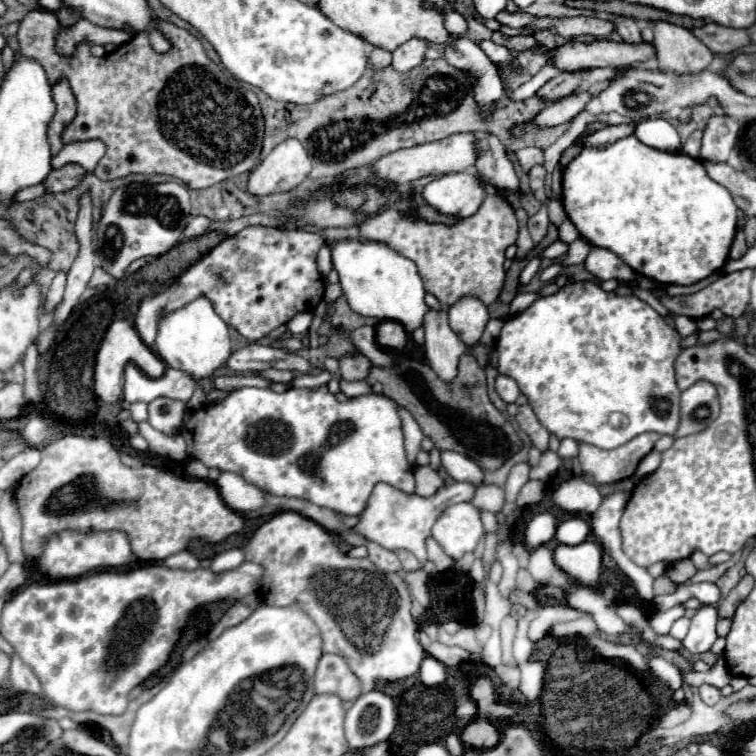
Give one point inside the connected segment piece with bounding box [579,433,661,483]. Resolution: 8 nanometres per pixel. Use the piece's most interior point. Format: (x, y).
(604, 466)

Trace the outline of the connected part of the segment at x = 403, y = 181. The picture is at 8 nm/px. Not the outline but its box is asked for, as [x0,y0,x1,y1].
[371,133,477,187]

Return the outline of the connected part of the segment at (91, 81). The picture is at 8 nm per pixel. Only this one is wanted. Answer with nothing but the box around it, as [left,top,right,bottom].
[17,9,263,189]

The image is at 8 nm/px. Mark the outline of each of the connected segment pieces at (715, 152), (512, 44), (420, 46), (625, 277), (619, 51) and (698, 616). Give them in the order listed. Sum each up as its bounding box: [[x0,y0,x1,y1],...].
[[699,115,741,161],[503,35,539,53],[393,39,427,73],[585,247,635,281],[547,39,655,71],[683,605,717,653]]

